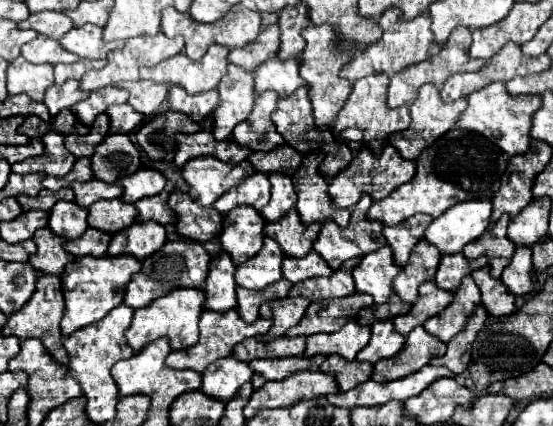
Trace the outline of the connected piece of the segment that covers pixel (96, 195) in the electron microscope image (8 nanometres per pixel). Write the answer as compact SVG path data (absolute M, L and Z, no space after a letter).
M92 178L88 182L72 182L72 190L74 190L74 202L84 208L94 204L96 200L104 200L104 198L112 200L112 198L120 198L120 194L122 194L122 186L104 184L96 178Z

